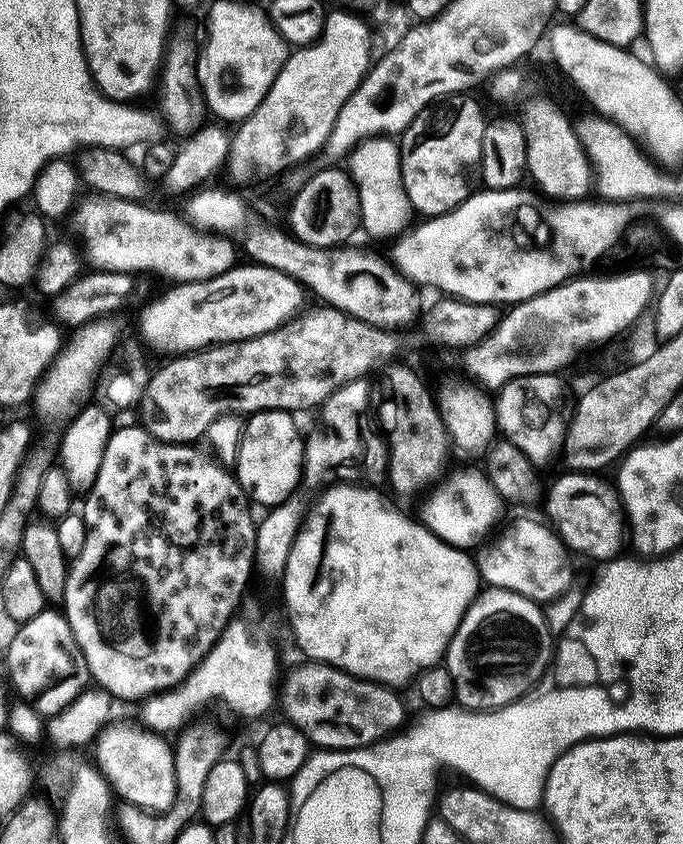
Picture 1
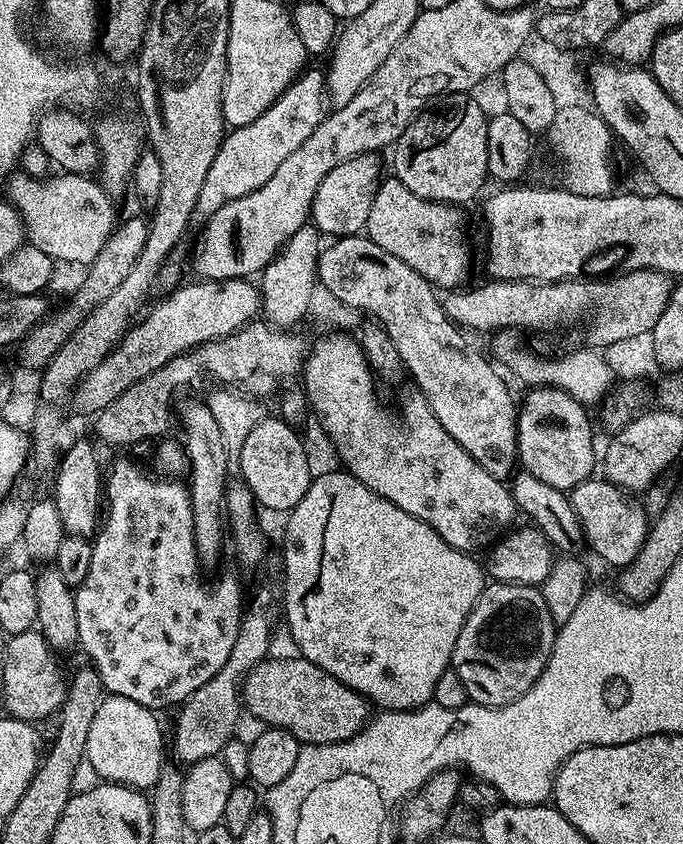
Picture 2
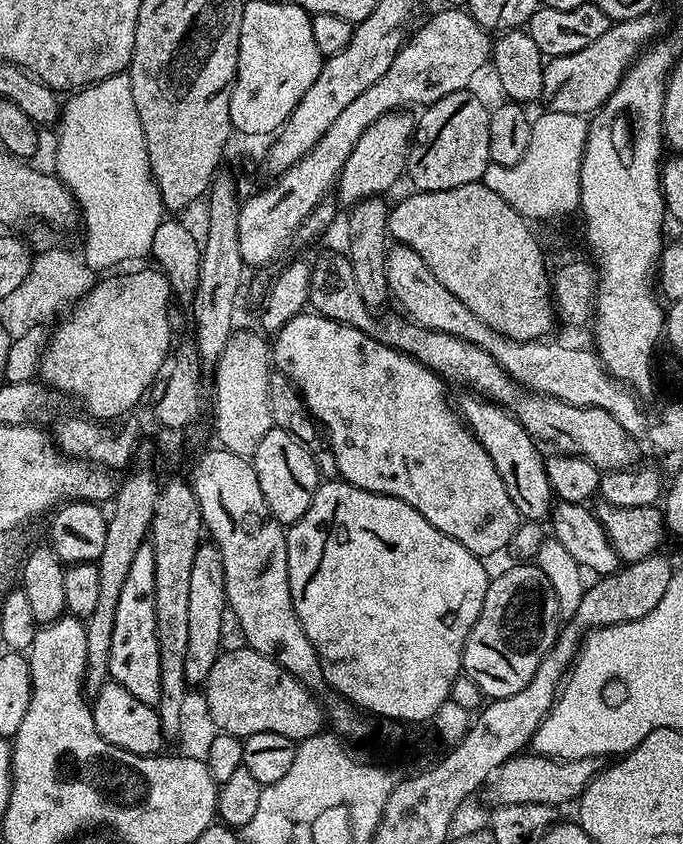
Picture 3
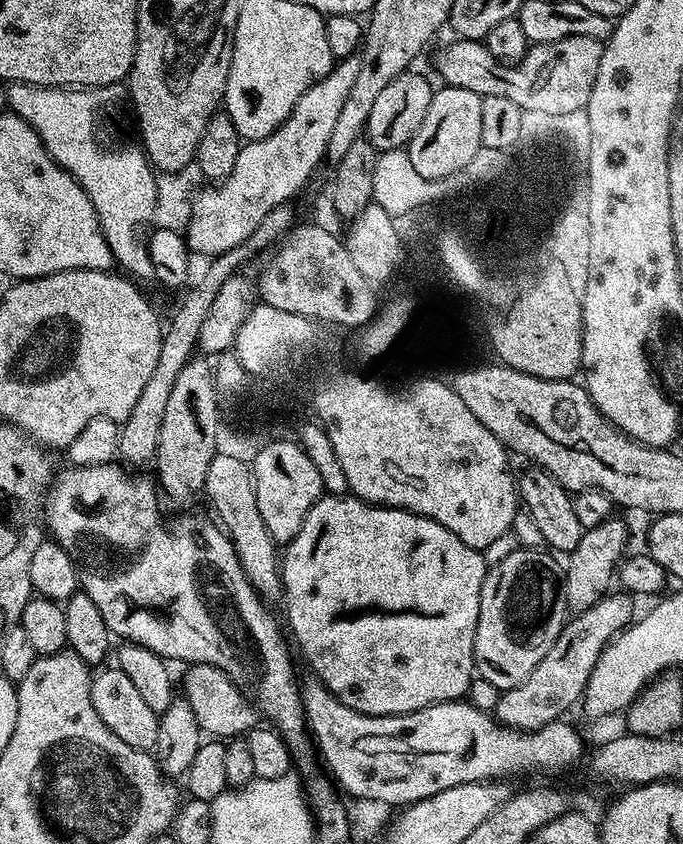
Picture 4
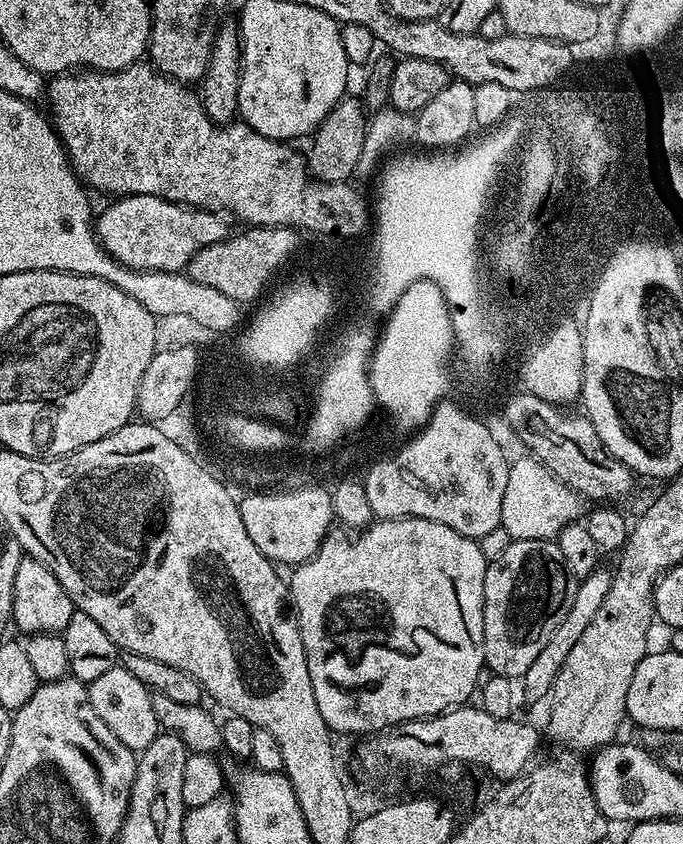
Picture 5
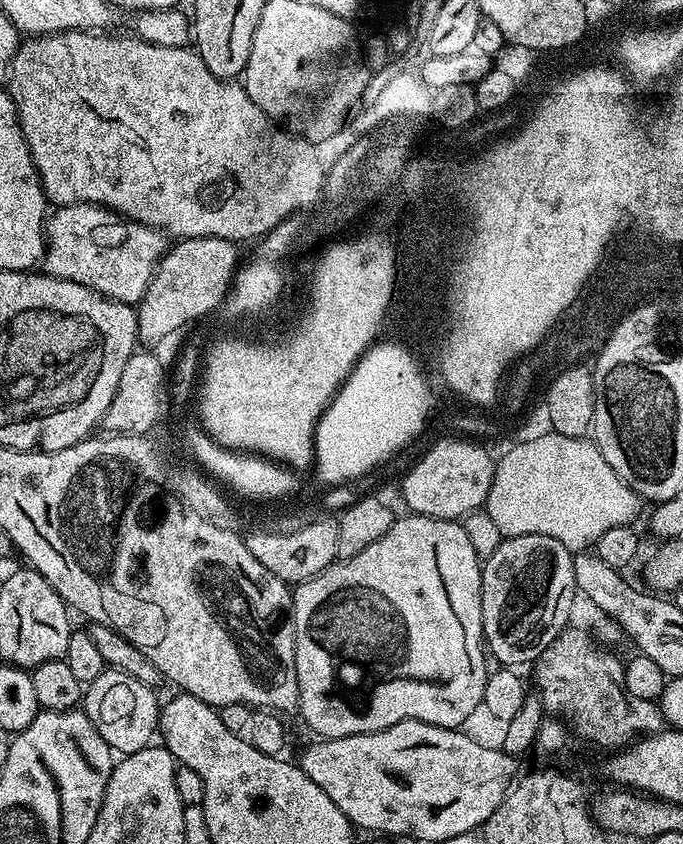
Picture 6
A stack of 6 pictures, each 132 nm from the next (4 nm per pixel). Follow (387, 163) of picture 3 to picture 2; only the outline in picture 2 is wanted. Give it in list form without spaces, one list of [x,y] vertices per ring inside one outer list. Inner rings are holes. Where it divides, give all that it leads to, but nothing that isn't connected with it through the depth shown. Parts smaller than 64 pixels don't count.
[[[364,152],[342,162],[342,166],[334,166],[334,170],[322,178],[322,186],[318,186],[318,194],[314,194],[310,217],[317,231],[328,238],[339,238],[358,236],[367,229],[370,206],[374,206],[374,194],[382,179],[380,158],[375,152]]]

